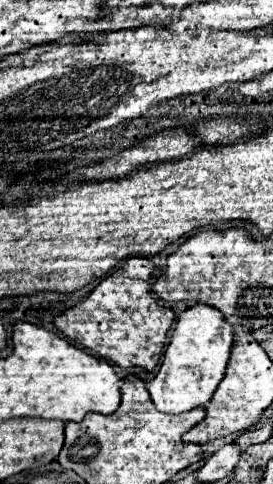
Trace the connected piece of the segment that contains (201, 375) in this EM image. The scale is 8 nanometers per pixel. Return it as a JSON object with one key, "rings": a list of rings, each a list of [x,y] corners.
{"rings":[[[197,303],[181,313],[171,343],[167,345],[163,363],[147,383],[147,391],[157,407],[163,413],[185,413],[193,407],[203,407],[215,393],[219,381],[225,377],[225,369],[231,357],[233,347],[233,325],[225,321],[219,309],[213,309],[205,303]]]}

